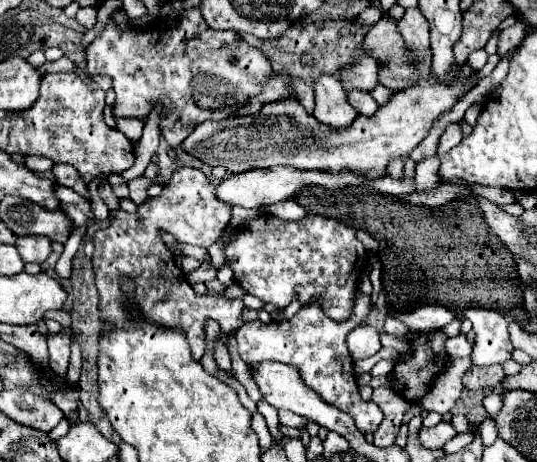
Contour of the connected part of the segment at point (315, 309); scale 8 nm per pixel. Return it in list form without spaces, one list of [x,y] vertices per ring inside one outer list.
[[[356,292],[356,308],[346,322],[334,322],[328,318],[318,304],[303,305],[288,322],[270,322],[264,324],[260,320],[248,322],[236,330],[236,342],[238,350],[244,362],[248,364],[260,364],[264,360],[276,360],[284,364],[292,364],[300,370],[304,382],[316,390],[328,404],[352,414],[356,426],[362,432],[374,432],[382,420],[384,414],[374,402],[364,402],[358,394],[356,376],[352,370],[352,358],[348,360],[348,348],[346,348],[346,336],[356,326],[360,326],[370,310],[370,296],[364,292]]]

